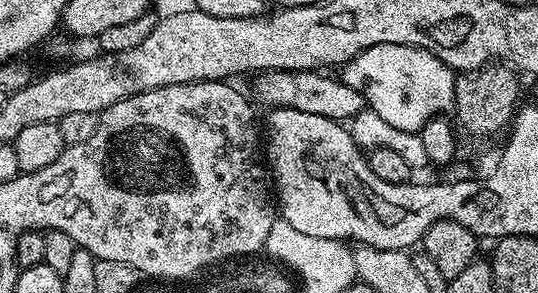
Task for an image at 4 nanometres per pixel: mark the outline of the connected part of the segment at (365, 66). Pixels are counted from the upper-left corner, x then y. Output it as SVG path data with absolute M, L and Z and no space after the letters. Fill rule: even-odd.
M376 43L376 47L368 47L360 51L345 65L341 66L340 79L352 91L360 91L369 109L376 111L380 119L385 119L391 127L400 131L418 133L434 117L449 114L454 108L454 78L455 70L446 66L436 55L428 50L400 43Z

